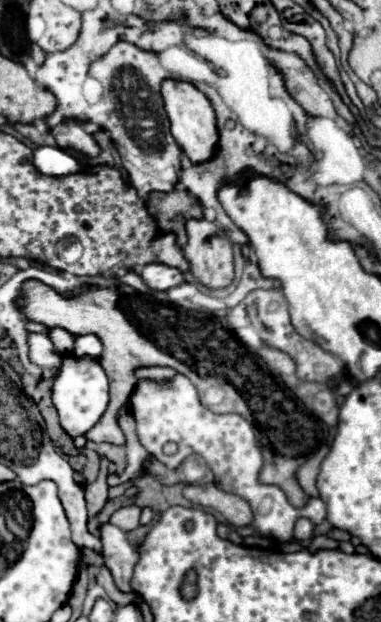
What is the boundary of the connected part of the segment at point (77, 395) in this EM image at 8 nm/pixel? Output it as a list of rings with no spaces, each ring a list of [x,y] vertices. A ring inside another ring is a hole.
[[[62,355],[62,365],[56,369],[56,379],[52,385],[52,403],[58,411],[60,425],[72,439],[86,435],[100,421],[108,407],[108,379],[98,359],[88,355],[80,359],[74,355]]]

